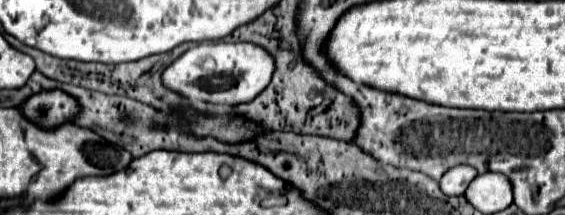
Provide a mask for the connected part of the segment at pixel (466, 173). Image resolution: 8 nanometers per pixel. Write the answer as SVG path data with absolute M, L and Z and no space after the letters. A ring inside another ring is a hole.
M454 166L440 178L440 190L448 196L462 196L468 184L478 176L478 172L472 166Z

